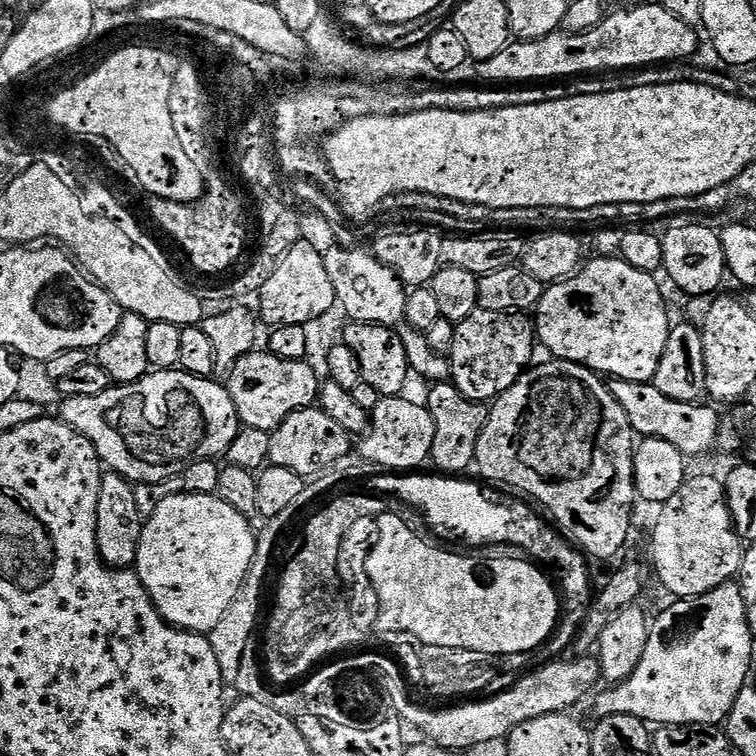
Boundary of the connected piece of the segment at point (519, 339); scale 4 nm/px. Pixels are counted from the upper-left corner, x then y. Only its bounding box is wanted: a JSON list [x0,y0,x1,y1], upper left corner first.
[450,308,538,401]

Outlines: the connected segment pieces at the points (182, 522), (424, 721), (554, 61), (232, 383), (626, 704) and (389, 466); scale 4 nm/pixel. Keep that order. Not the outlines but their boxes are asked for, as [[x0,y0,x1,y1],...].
[[134,491,258,634],[394,656,601,754],[479,2,700,86],[226,350,322,432],[597,582,754,726],[358,395,434,474]]

